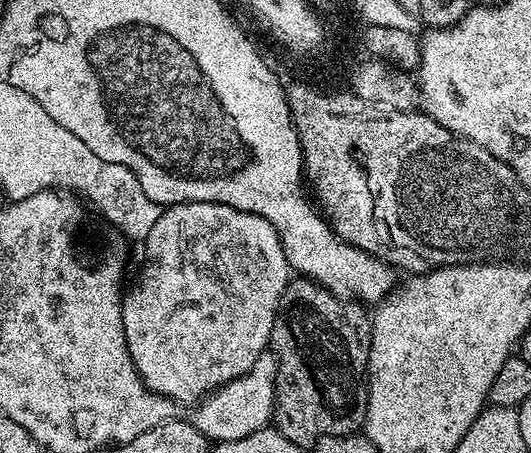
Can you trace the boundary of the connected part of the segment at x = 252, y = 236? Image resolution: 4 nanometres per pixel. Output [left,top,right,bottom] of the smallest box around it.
[121,202,291,404]

